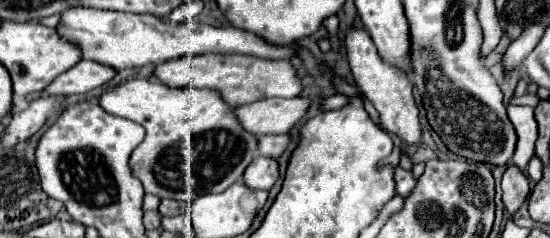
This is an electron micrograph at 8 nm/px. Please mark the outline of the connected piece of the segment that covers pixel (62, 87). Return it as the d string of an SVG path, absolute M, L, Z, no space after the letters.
M80 60L78 66L70 68L54 84L50 84L44 92L46 94L88 94L96 92L104 84L108 84L118 72L112 66L92 62L92 60Z

